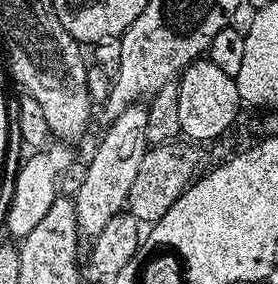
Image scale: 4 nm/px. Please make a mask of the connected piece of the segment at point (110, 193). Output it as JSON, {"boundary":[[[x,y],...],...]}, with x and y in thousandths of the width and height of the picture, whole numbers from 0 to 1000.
{"boundary":[[[460,370],[432,387],[435,398],[406,426],[406,444],[363,468],[335,528],[317,556],[320,585],[306,595],[306,627],[291,637],[291,655],[277,665],[277,694],[263,708],[270,729],[270,757],[277,761],[277,813],[295,838],[331,842],[356,827],[356,813],[371,813],[371,799],[392,782],[406,761],[439,746],[453,732],[464,704],[464,676],[471,673],[471,644],[486,644],[486,616],[500,602],[500,574],[514,574],[514,546],[529,521],[522,489],[522,451],[529,447],[532,380],[493,370]]]}

